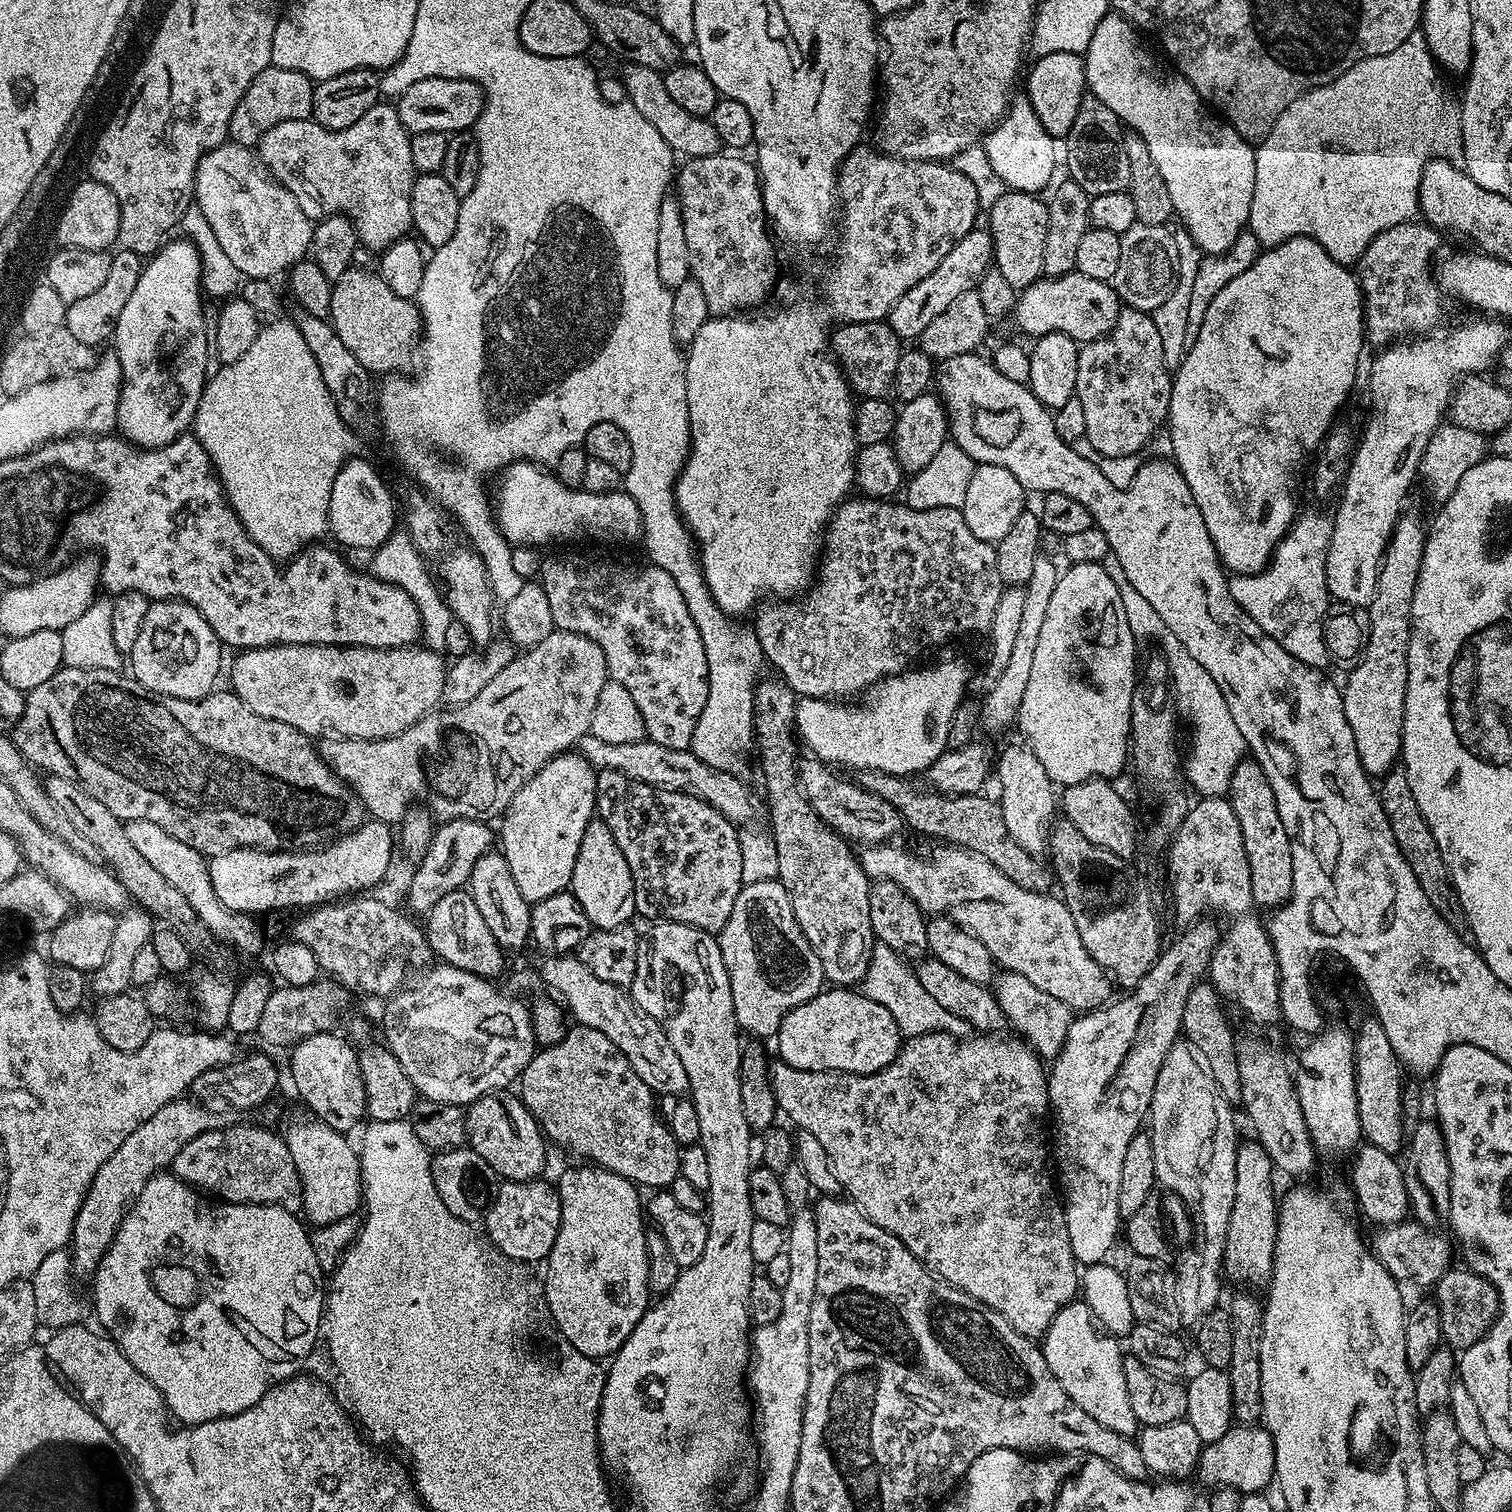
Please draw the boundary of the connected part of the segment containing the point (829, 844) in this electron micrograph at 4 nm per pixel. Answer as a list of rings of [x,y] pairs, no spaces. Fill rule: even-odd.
[[[779,678],[761,679],[754,694],[754,744],[760,747],[760,768],[764,771],[764,788],[768,791],[768,814],[772,818],[770,835],[778,850],[778,879],[788,891],[794,918],[806,934],[806,942],[818,954],[822,962],[825,981],[832,986],[856,986],[861,983],[870,966],[874,937],[870,926],[870,878],[864,873],[855,851],[851,852],[849,841],[840,833],[823,824],[818,818],[800,785],[800,769],[796,744],[796,702],[797,695]]]

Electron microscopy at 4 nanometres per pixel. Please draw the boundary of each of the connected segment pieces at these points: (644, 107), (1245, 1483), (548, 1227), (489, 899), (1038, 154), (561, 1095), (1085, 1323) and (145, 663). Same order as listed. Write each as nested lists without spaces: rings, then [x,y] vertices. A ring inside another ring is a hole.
[[[625,63],[623,67],[624,92],[628,95],[625,96],[627,103],[632,104],[634,110],[638,110],[638,114],[642,114],[642,118],[646,118],[646,122],[650,122],[650,126],[658,130],[658,134],[662,134],[666,146],[670,146],[677,157],[702,158],[703,156],[715,156],[721,151],[722,145],[718,138],[718,130],[714,130],[711,119],[707,116],[690,114],[682,106],[678,106],[678,102],[674,102],[674,98],[670,98],[670,93],[666,91],[666,82],[661,73],[650,70],[650,66]]]
[[[1233,1426],[1218,1442],[1201,1447],[1198,1476],[1211,1486],[1236,1488],[1241,1494],[1260,1494],[1268,1483],[1273,1483],[1275,1475],[1274,1442],[1263,1426]]]
[[[544,1178],[535,1180],[504,1180],[497,1190],[492,1205],[487,1205],[482,1216],[486,1239],[501,1257],[529,1266],[535,1260],[547,1260],[558,1236],[560,1224],[559,1194]]]
[[[490,850],[486,855],[474,864],[474,870],[471,872],[471,878],[468,883],[468,893],[472,901],[478,907],[478,912],[486,921],[500,947],[505,950],[511,948],[520,948],[527,945],[531,937],[530,918],[531,905],[524,899],[522,892],[515,885],[514,874],[510,871],[510,866],[506,863],[503,853],[496,850]]]
[[[1026,98],[1013,99],[1009,103],[1004,117],[993,126],[991,132],[983,137],[982,147],[990,166],[994,166],[994,174],[998,178],[1002,178],[1004,185],[1011,191],[1040,194],[1043,193],[1044,187],[1047,189],[1053,183],[1052,175],[1056,172],[1056,164],[1058,168],[1058,144],[1042,126],[1042,122],[1038,122],[1038,114],[1034,114],[1032,104]]]
[[[579,1026],[569,1027],[558,1043],[537,1051],[520,1073],[519,1084],[521,1102],[528,1107],[528,1112],[540,1124],[541,1132],[551,1143],[553,1140],[558,1147],[576,1156],[585,1156],[584,1160],[597,1168],[621,1175],[644,1190],[664,1190],[676,1180],[678,1172],[675,1167],[652,1168],[652,1160],[656,1164],[668,1164],[671,1160],[673,1163],[678,1152],[674,1134],[652,1105],[654,1093],[648,1089],[646,1082],[642,1082],[642,1078],[638,1078],[638,1074],[634,1074],[634,1066],[626,1062],[618,1046],[614,1046],[606,1034]]]
[[[1073,1302],[1058,1310],[1054,1322],[1050,1322],[1043,1334],[1042,1351],[1046,1366],[1050,1366],[1062,1390],[1066,1390],[1072,1401],[1082,1406],[1094,1422],[1106,1426],[1106,1430],[1114,1430],[1114,1434],[1131,1438],[1137,1435],[1138,1425],[1126,1391],[1125,1353],[1121,1341],[1101,1331],[1087,1304]]]
[[[157,600],[149,603],[138,642],[134,642],[130,672],[147,692],[183,700],[201,700],[217,687],[220,651],[220,640],[197,608],[185,600]]]

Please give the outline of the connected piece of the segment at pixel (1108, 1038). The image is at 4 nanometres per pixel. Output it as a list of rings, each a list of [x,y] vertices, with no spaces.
[[[1200,918],[1195,922],[1187,925],[1183,929],[1184,932],[1172,945],[1165,947],[1153,963],[1152,968],[1141,978],[1136,987],[1131,989],[1124,997],[1115,1004],[1109,1003],[1107,1006],[1093,1008],[1083,1014],[1077,1015],[1073,1019],[1072,1024],[1068,1027],[1066,1034],[1066,1042],[1062,1046],[1062,1050],[1056,1055],[1056,1059],[1051,1061],[1048,1077],[1048,1103],[1050,1105],[1050,1116],[1054,1121],[1056,1119],[1056,1144],[1054,1140],[1054,1168],[1060,1171],[1060,1180],[1058,1176],[1058,1184],[1062,1189],[1062,1207],[1064,1217],[1066,1218],[1066,1234],[1070,1234],[1070,1250],[1074,1254],[1077,1265],[1087,1266],[1089,1264],[1103,1264],[1109,1259],[1108,1251],[1116,1244],[1116,1236],[1122,1232],[1122,1217],[1118,1210],[1118,1185],[1122,1178],[1122,1161],[1126,1155],[1126,1146],[1130,1146],[1130,1138],[1134,1138],[1136,1133],[1141,1131],[1142,1125],[1145,1123],[1148,1115],[1148,1107],[1152,1101],[1154,1094],[1154,1086],[1158,1082],[1158,1070],[1162,1070],[1162,1062],[1166,1060],[1166,1054],[1170,1050],[1170,1046],[1181,1035],[1182,1029],[1182,1010],[1186,1006],[1186,997],[1190,994],[1190,990],[1201,977],[1207,973],[1208,961],[1212,959],[1212,951],[1216,949],[1216,941],[1220,939],[1221,929],[1215,928],[1211,924],[1211,919]]]

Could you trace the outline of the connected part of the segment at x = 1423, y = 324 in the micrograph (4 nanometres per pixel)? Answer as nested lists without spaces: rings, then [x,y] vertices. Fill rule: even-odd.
[[[1409,222],[1390,226],[1365,244],[1358,261],[1358,279],[1364,293],[1364,334],[1369,345],[1391,346],[1435,329],[1442,289],[1434,279],[1432,255],[1440,248],[1440,236],[1427,222]]]

